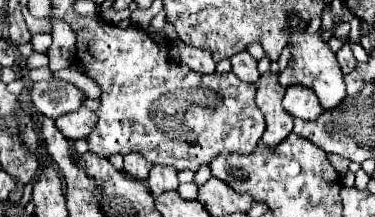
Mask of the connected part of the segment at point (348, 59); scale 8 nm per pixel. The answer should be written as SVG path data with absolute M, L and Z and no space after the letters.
M348 44L336 54L336 58L338 58L338 64L340 64L340 68L342 68L344 74L350 74L350 72L354 70L354 66L356 66L356 58L354 58L354 54L352 54L352 50L350 50Z

